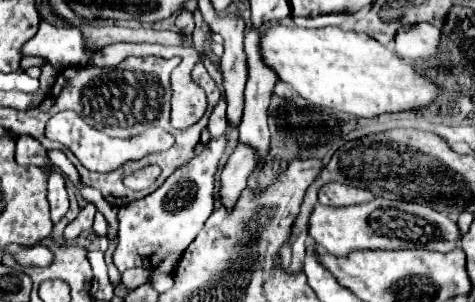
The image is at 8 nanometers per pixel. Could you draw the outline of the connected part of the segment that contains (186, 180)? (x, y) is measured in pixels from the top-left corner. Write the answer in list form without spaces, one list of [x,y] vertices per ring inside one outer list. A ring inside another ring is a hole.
[[[226,135],[210,139],[202,147],[200,155],[178,167],[154,193],[120,207],[116,249],[112,253],[112,261],[118,271],[132,267],[144,267],[152,271],[168,255],[186,251],[214,211],[214,175],[220,167],[220,157],[226,149],[226,143]]]

